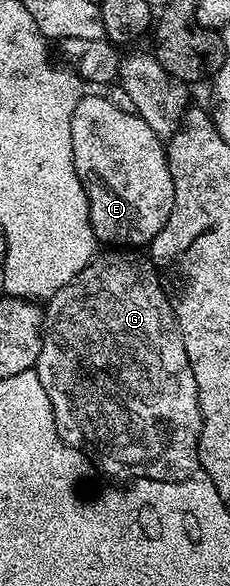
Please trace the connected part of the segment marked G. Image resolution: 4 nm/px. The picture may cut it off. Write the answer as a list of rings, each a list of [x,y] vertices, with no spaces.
[[[102,251],[99,252],[80,271],[80,275],[72,283],[68,283],[56,295],[49,298],[44,309],[44,324],[40,329],[40,344],[38,346],[38,363],[36,372],[38,382],[44,383],[44,391],[48,391],[48,399],[52,403],[54,422],[58,434],[64,444],[71,445],[89,455],[94,464],[107,478],[118,483],[133,483],[135,481],[183,481],[199,472],[198,440],[202,430],[202,412],[198,402],[196,375],[192,375],[188,354],[184,349],[184,340],[178,330],[177,319],[164,288],[163,278],[152,260],[141,257],[138,251]]]

